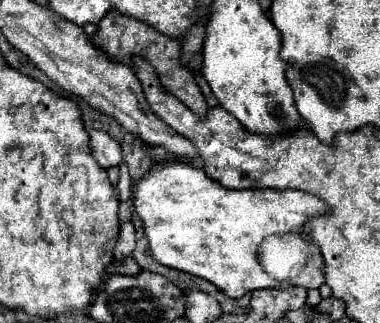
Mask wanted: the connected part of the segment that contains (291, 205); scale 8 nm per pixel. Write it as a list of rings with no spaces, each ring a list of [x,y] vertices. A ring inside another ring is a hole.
[[[181,160],[153,162],[137,180],[133,194],[135,214],[143,222],[151,256],[163,266],[213,282],[231,298],[241,298],[259,288],[289,286],[287,282],[271,278],[261,268],[257,250],[265,238],[297,232],[309,218],[327,210],[319,198],[301,190],[225,188],[209,178],[203,168]]]

